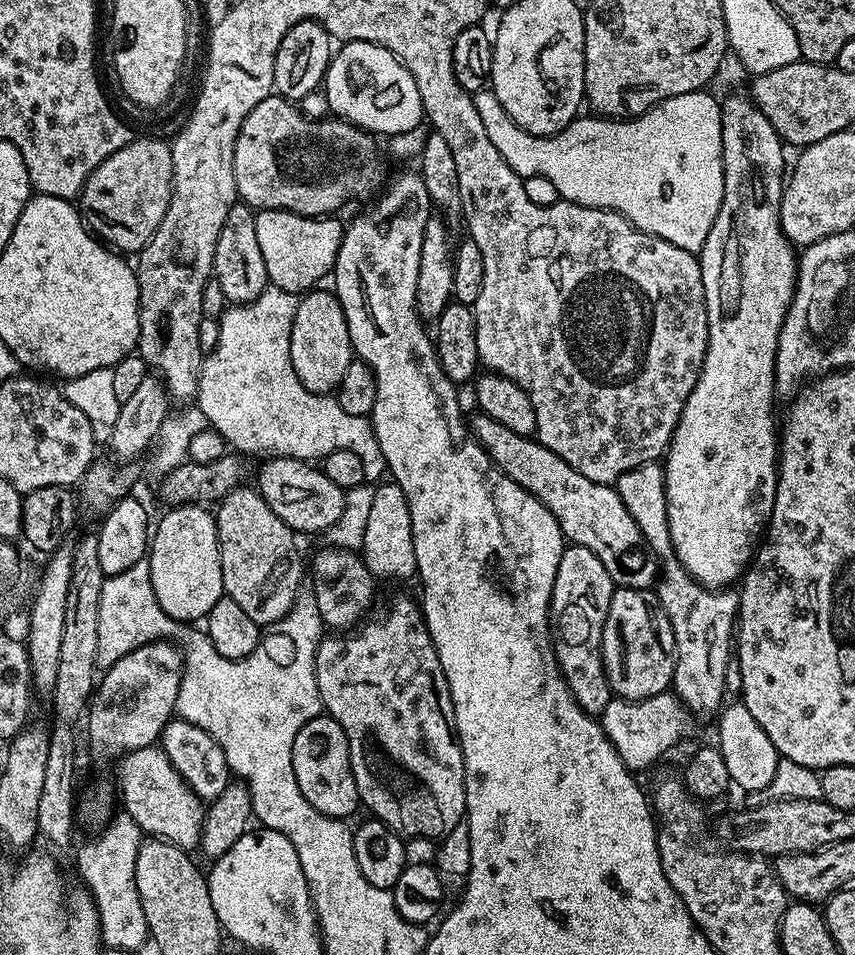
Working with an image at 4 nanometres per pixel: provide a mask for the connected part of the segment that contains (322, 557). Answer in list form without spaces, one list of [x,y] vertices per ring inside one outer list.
[[[324,546],[313,558],[312,564],[310,560],[310,584],[311,580],[310,592],[316,596],[318,612],[325,625],[332,630],[348,630],[359,625],[365,619],[364,611],[371,606],[376,596],[377,581],[373,573],[350,548]]]

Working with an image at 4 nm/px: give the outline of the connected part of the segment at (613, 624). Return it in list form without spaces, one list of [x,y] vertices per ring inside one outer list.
[[[616,588],[613,591],[610,610],[606,610],[606,622],[602,626],[600,653],[608,685],[619,699],[645,700],[673,687],[676,662],[660,641],[667,641],[671,631],[672,623],[664,609],[658,606],[655,591],[643,588]]]

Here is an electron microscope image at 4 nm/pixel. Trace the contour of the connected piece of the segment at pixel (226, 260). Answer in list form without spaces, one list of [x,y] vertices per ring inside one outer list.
[[[237,202],[233,204],[230,214],[226,214],[226,222],[222,222],[222,234],[218,234],[212,270],[229,305],[250,303],[270,284],[262,251],[258,246],[255,218],[256,212],[249,204]]]

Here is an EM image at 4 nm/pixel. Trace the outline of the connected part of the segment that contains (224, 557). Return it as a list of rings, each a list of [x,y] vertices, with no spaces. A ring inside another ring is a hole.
[[[241,486],[235,488],[230,494],[226,494],[224,500],[215,505],[216,533],[218,534],[218,554],[222,566],[222,582],[224,583],[224,595],[230,597],[255,624],[271,626],[282,619],[291,610],[296,597],[302,592],[300,583],[306,580],[306,564],[300,561],[300,552],[296,549],[297,533],[266,506],[259,491],[255,487]]]

